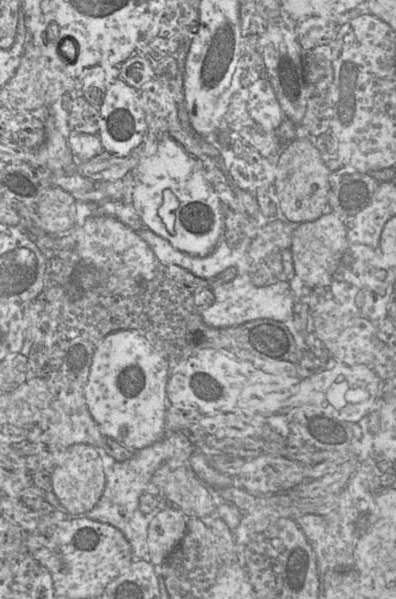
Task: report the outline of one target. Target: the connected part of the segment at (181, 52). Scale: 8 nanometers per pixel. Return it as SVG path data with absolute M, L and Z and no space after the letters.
M165 38L142 39L136 44L133 54L147 58L154 69L153 79L141 88L134 88L118 77L105 87L103 100L99 106L99 131L98 136L105 151L116 156L125 156L131 151L139 151L138 146L145 142L146 133L168 135L169 131L182 129L179 119L179 104L185 104L184 73L187 54L191 41L168 40Z

